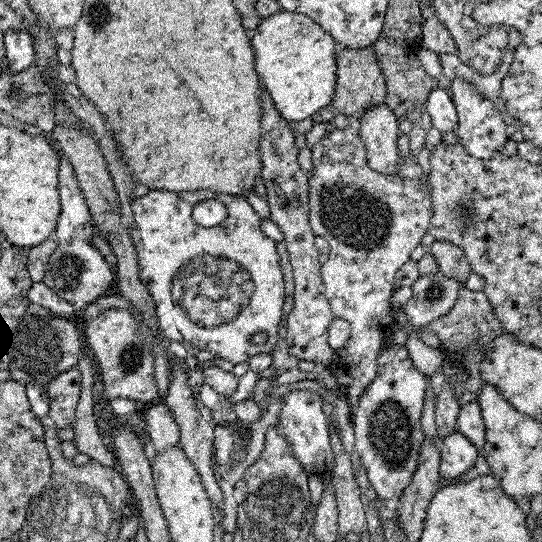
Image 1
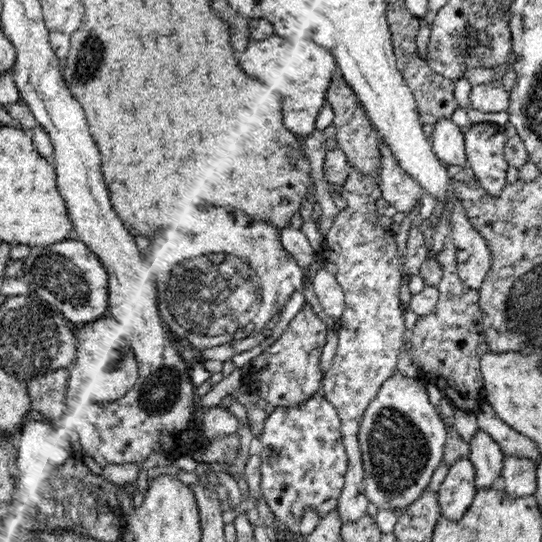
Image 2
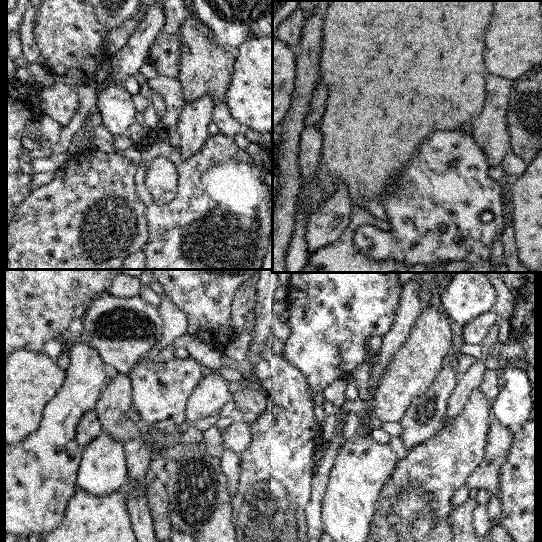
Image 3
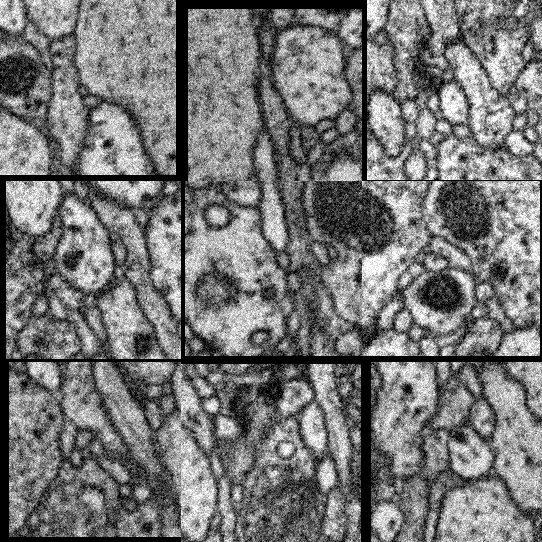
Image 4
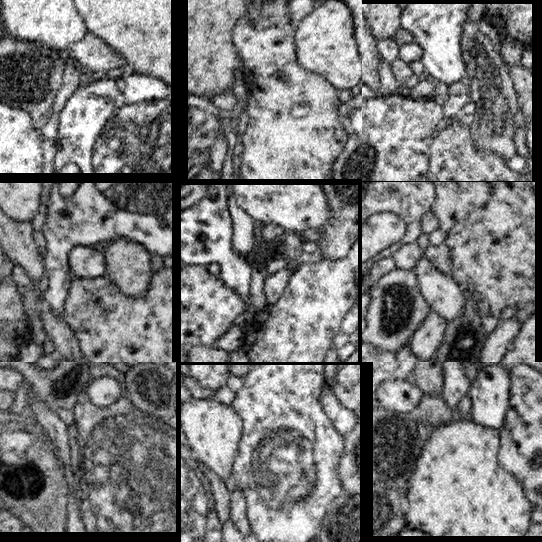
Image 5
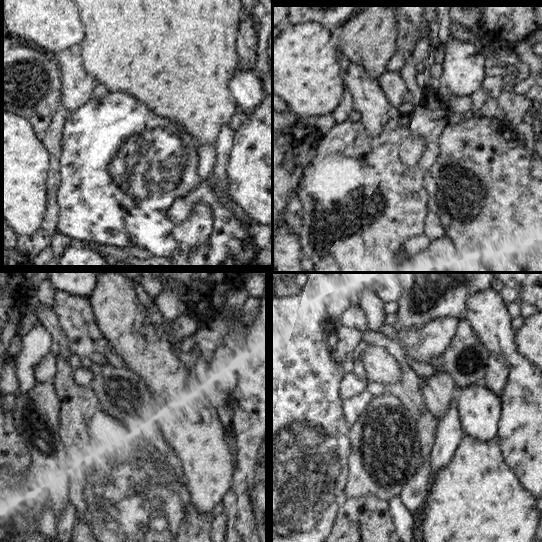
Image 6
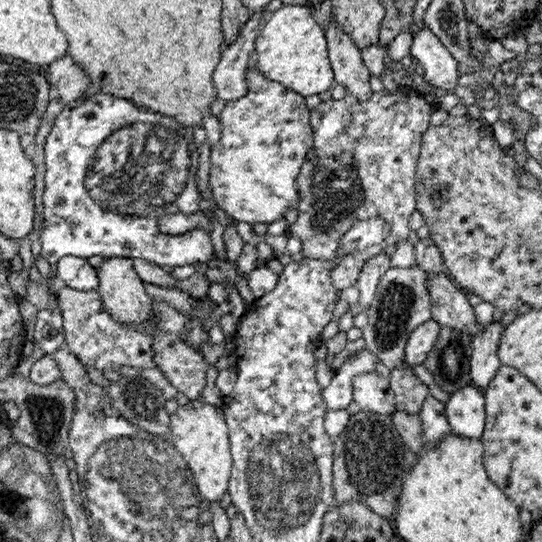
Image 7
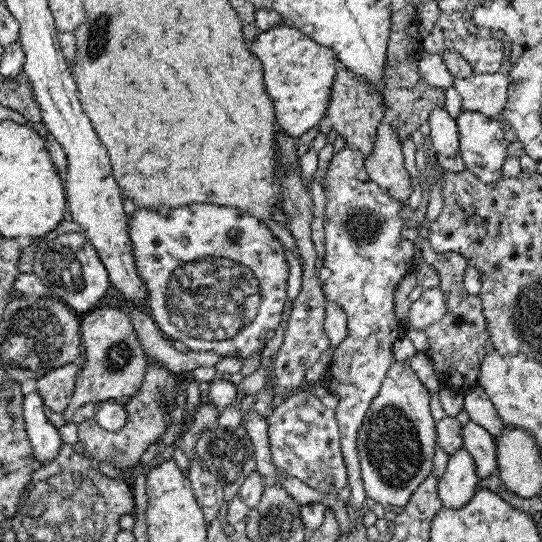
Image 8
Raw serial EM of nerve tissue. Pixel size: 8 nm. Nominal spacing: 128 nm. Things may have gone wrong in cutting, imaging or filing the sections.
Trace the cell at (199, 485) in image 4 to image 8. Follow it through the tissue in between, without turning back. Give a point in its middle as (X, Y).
(177, 531)

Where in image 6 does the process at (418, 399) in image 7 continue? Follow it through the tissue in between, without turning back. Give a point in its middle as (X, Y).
(438, 390)

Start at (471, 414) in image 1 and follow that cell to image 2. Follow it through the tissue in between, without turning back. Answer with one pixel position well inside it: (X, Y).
(487, 458)

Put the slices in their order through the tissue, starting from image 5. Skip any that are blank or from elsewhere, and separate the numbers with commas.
5, 7, 6, 3, 4, 1, 8, 2

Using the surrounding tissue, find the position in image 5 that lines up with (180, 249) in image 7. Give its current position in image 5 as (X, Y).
(191, 246)

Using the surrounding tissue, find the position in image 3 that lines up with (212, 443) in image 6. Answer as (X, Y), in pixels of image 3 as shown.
(335, 470)

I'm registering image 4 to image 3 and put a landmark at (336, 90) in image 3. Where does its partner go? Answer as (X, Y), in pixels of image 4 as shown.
(239, 68)

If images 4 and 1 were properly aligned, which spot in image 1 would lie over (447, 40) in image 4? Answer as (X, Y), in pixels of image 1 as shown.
(439, 34)

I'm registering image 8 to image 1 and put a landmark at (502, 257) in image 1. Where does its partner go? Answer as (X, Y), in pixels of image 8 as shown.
(505, 264)

